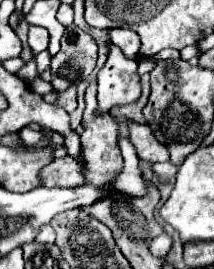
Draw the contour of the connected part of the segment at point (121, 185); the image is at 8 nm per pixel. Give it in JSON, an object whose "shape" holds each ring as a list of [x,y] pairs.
{"shape":[[[120,137],[118,144],[122,156],[124,156],[124,170],[122,174],[112,182],[112,190],[128,194],[128,196],[144,196],[146,194],[146,186],[144,180],[140,176],[138,170],[138,158],[136,158],[136,150],[127,137]]]}

